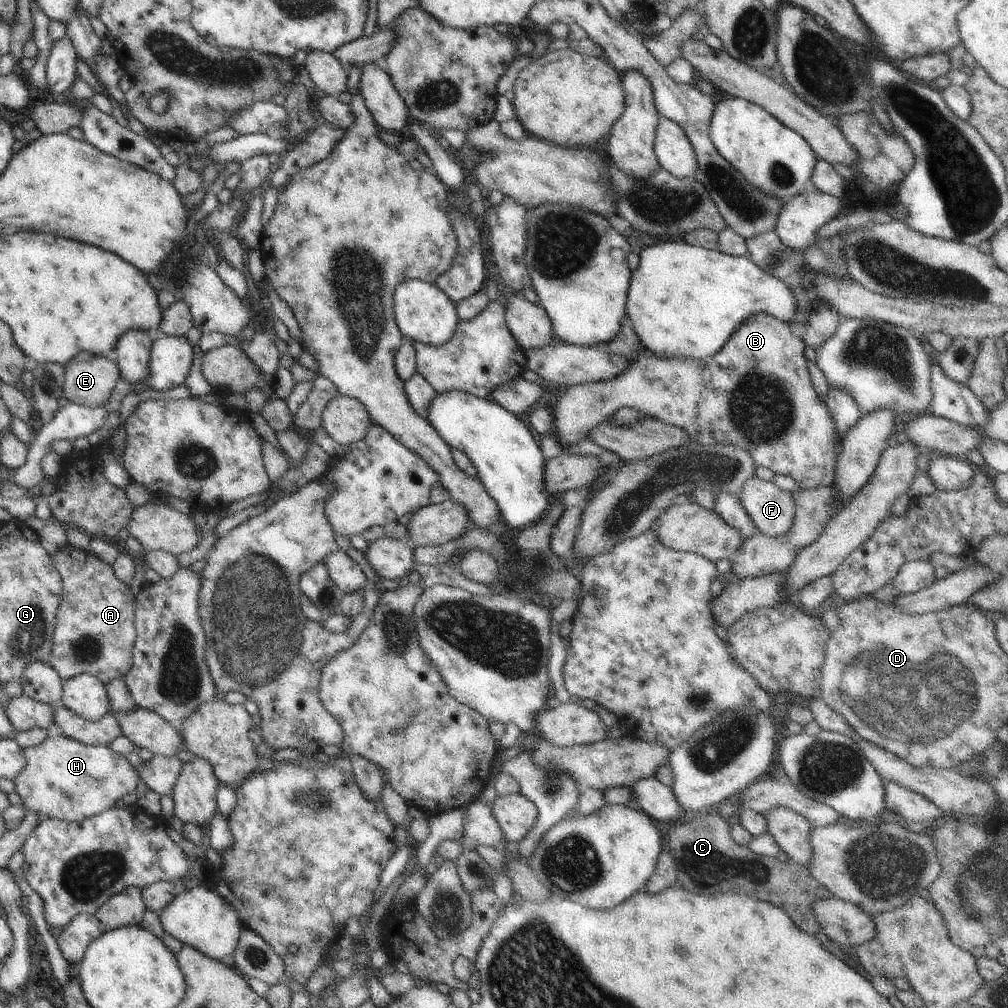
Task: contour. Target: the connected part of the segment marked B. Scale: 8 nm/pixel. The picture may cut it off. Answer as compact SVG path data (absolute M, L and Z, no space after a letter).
M758 313L749 319L744 320L742 324L734 331L734 334L728 339L728 342L714 356L705 359L695 358L666 358L666 356L652 356L639 354L629 367L626 367L620 374L609 378L608 380L598 381L595 383L582 383L572 385L567 389L564 396L557 403L553 415L553 432L556 441L566 451L571 444L578 444L582 440L589 438L589 432L604 419L612 416L619 408L632 407L639 411L648 413L650 417L656 418L678 428L682 427L683 431L689 434L692 442L706 445L734 445L741 449L751 452L756 466L766 466L776 474L790 475L802 489L815 489L821 486L828 486L835 480L835 468L837 465L838 446L835 436L835 426L833 418L827 411L827 405L821 401L814 391L814 386L810 381L810 372L804 355L805 342L792 333L790 325L771 314Z

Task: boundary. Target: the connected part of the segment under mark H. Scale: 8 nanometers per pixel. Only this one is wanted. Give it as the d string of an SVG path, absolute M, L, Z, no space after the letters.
M54 731L44 742L23 749L26 766L13 779L16 792L24 801L26 810L37 812L44 818L59 818L65 821L80 821L112 808L118 800L136 790L139 776L124 755L112 751L110 746L88 746Z

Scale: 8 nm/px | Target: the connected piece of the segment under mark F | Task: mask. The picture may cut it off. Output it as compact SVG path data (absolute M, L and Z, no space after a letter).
M752 475L738 493L747 515L758 530L771 537L777 537L790 530L795 521L795 496L780 489L773 481L765 481Z

